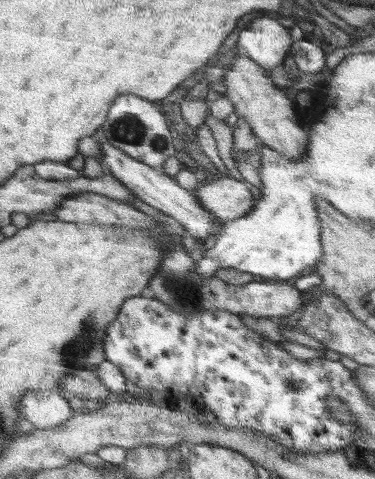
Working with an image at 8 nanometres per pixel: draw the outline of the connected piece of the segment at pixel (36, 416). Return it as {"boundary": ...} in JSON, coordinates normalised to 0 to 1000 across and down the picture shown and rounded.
{"boundary":[[[104,812],[99,816],[77,816],[56,829],[56,837],[45,841],[45,860],[53,862],[59,875],[83,881],[96,896],[120,898],[136,896],[173,883],[197,873],[195,854],[181,839],[181,831],[168,831],[157,818]]]}

